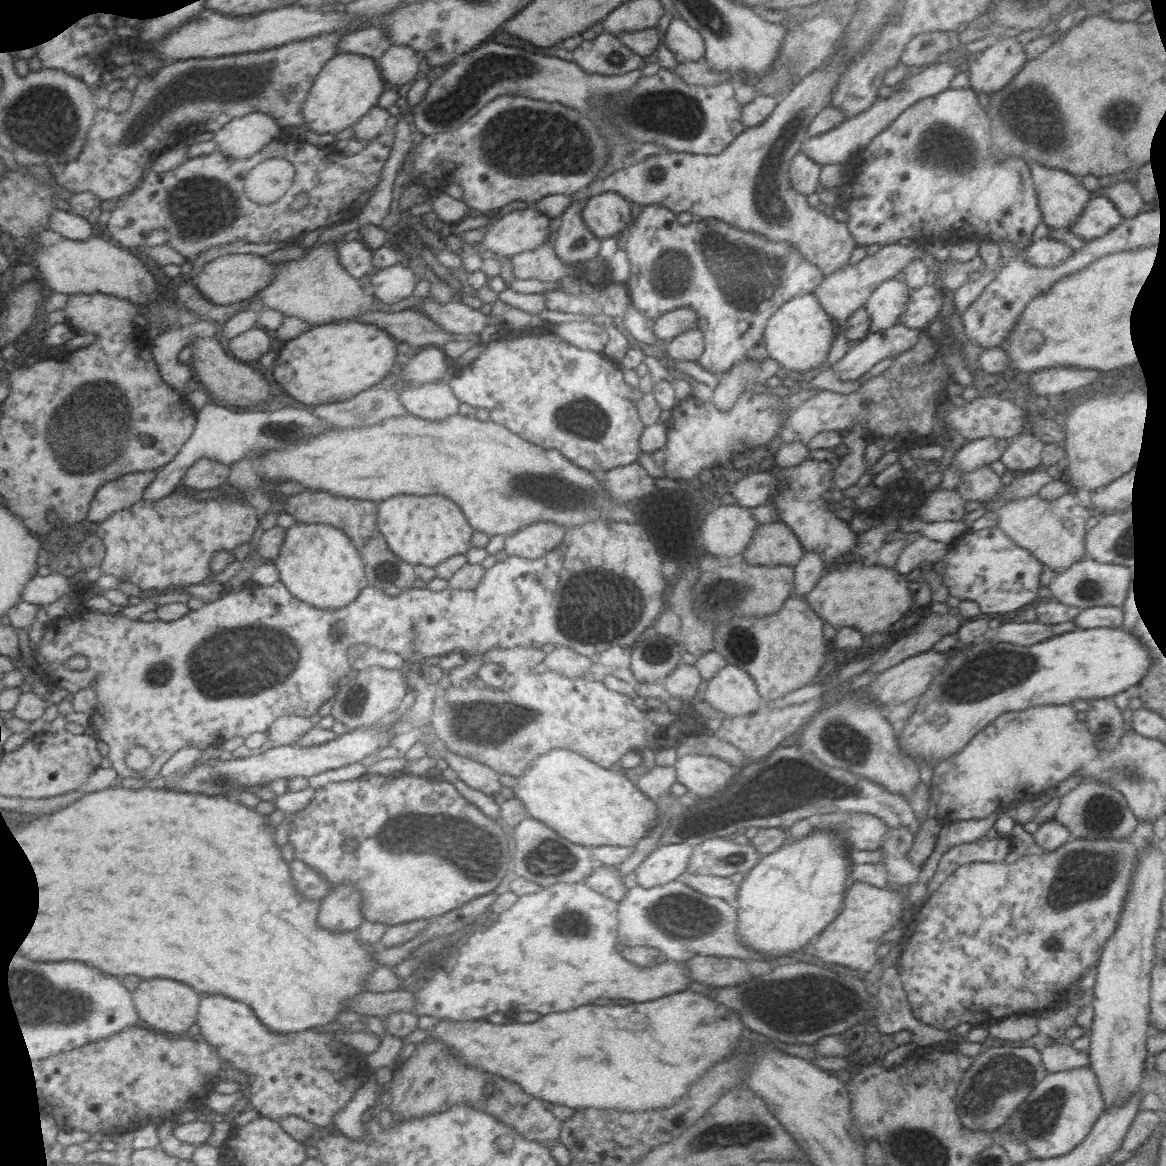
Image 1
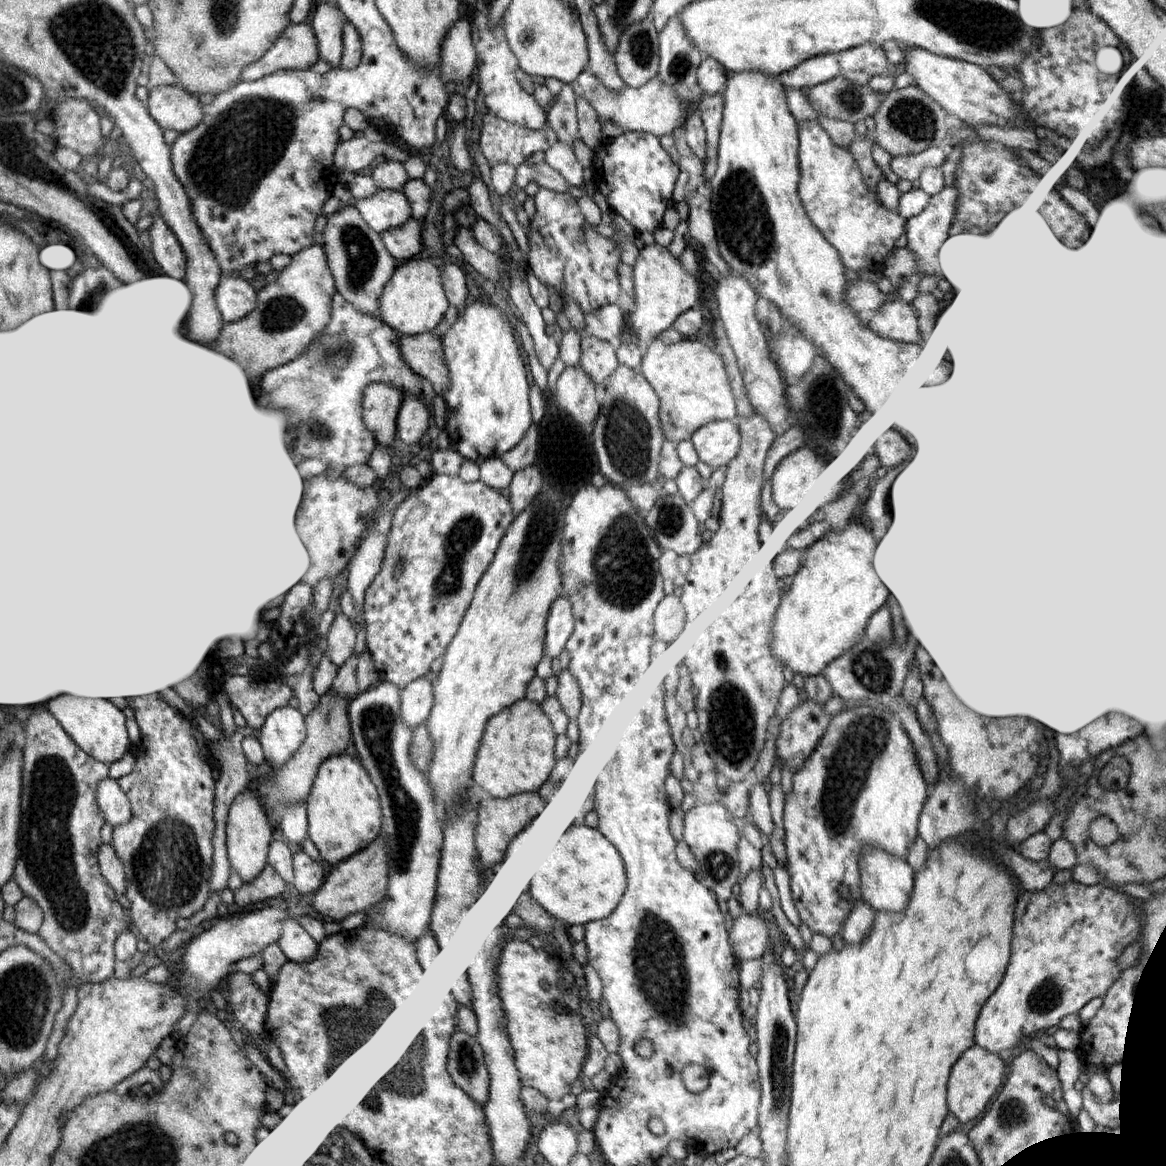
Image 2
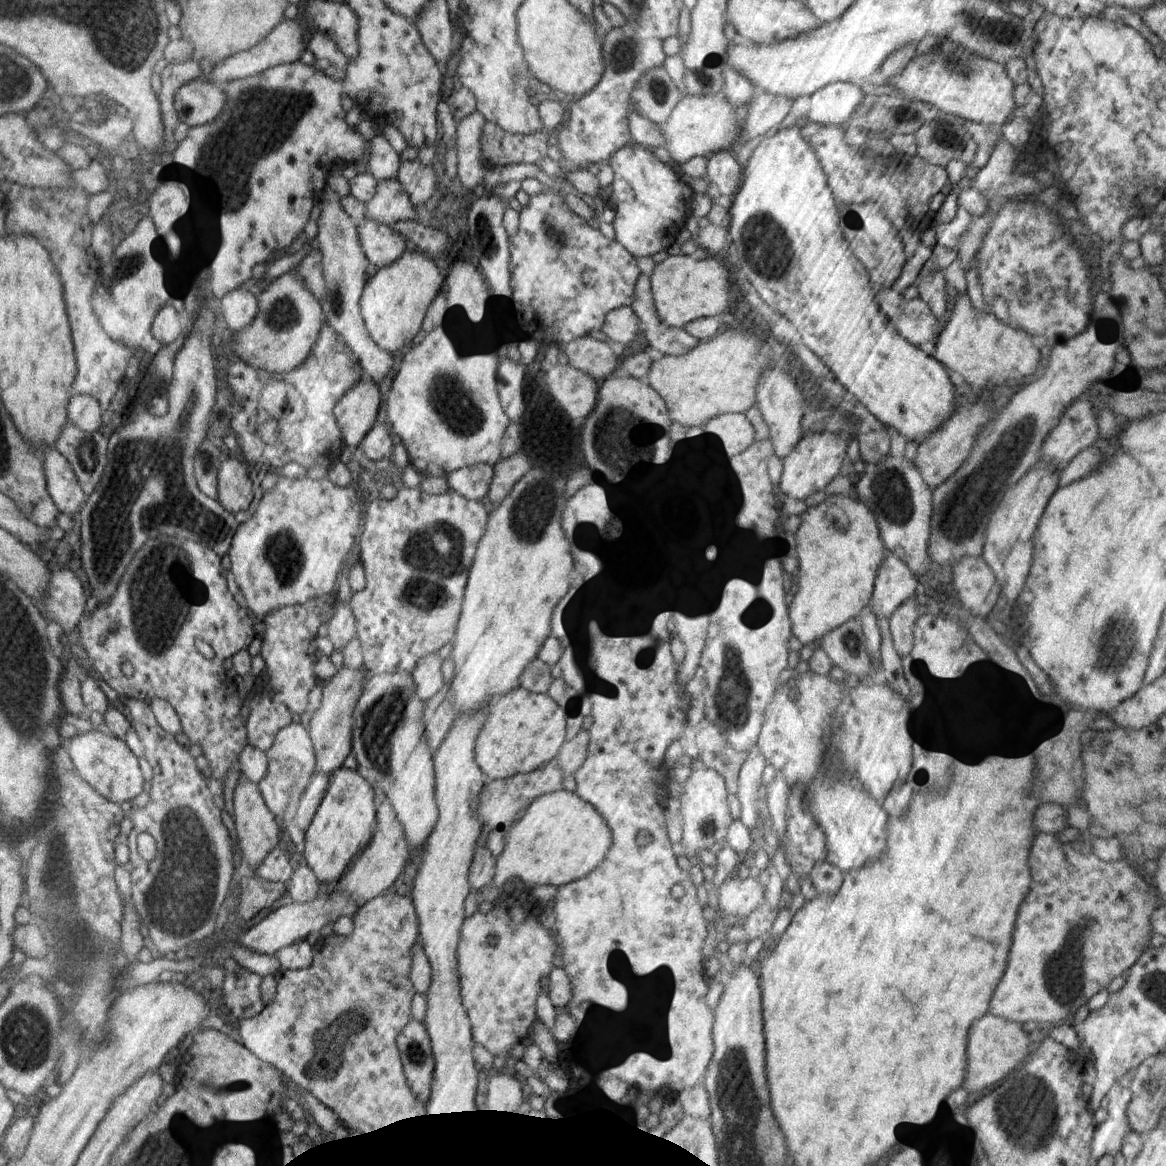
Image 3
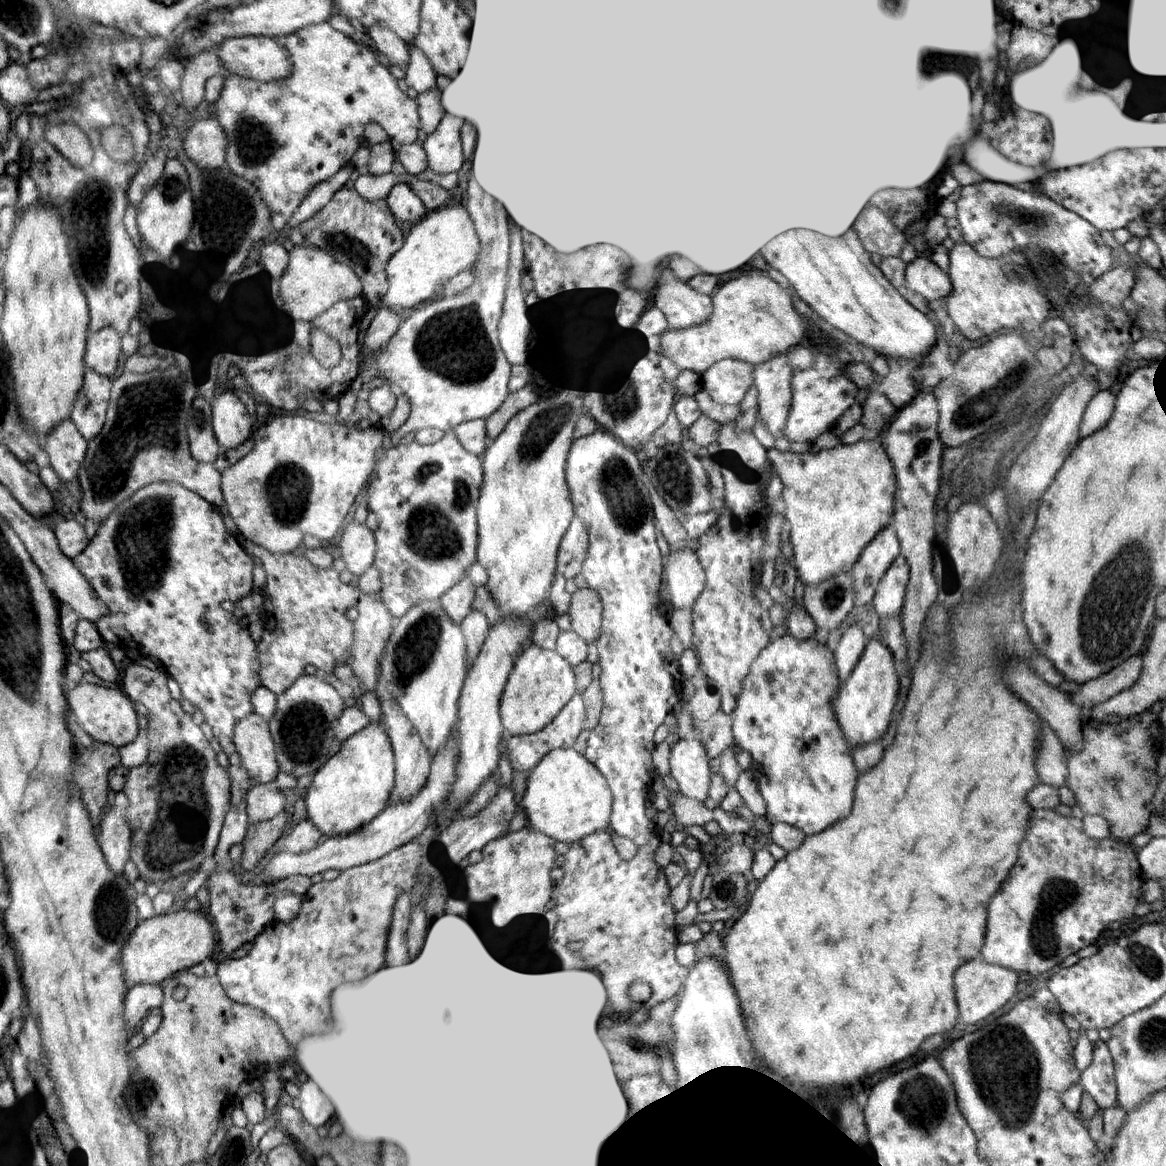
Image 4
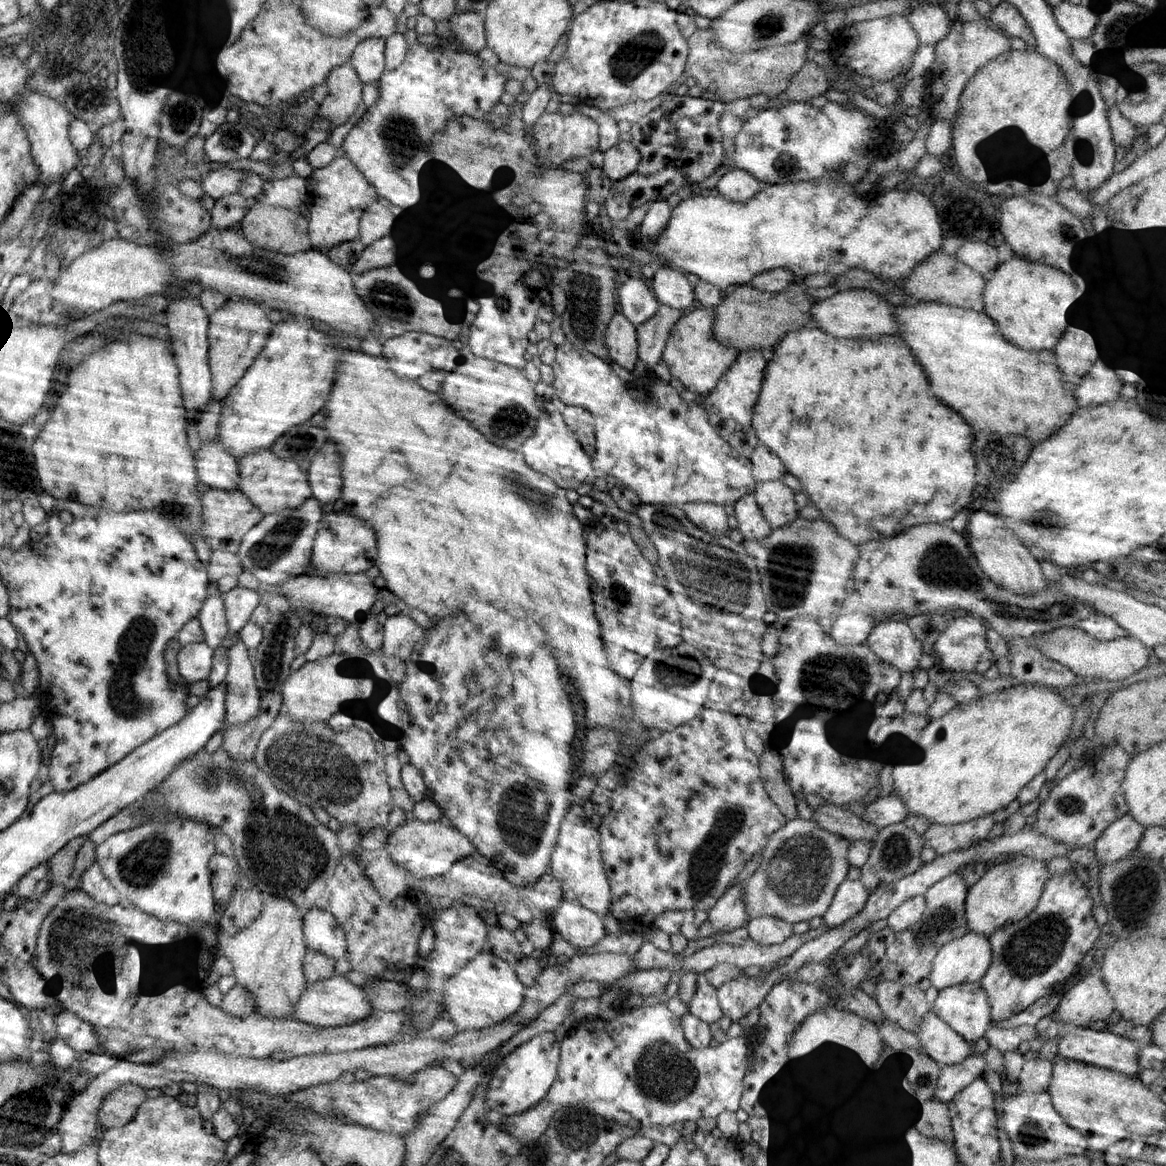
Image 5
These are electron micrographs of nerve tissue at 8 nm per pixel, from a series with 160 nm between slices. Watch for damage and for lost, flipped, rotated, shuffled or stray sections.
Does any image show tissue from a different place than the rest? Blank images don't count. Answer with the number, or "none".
5

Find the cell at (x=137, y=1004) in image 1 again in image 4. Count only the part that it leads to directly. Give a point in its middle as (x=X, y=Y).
(x=983, y=987)

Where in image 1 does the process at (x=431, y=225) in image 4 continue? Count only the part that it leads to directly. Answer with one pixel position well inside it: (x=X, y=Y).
(x=799, y=336)

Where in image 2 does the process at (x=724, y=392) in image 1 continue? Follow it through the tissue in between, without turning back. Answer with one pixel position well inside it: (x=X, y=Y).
(x=425, y=354)

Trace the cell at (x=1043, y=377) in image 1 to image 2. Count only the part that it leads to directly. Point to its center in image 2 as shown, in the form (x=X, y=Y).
(x=458, y=56)

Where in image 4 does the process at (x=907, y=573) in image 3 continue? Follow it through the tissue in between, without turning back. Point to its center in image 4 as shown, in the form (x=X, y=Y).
(x=884, y=550)

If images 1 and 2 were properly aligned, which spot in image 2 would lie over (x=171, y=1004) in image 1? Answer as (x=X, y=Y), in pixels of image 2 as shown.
(x=966, y=1088)

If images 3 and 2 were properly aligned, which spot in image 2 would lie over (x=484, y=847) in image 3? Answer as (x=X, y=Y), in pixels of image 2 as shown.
(x=493, y=864)

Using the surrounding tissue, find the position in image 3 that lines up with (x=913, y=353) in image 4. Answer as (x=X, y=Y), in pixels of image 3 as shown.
(x=908, y=394)

